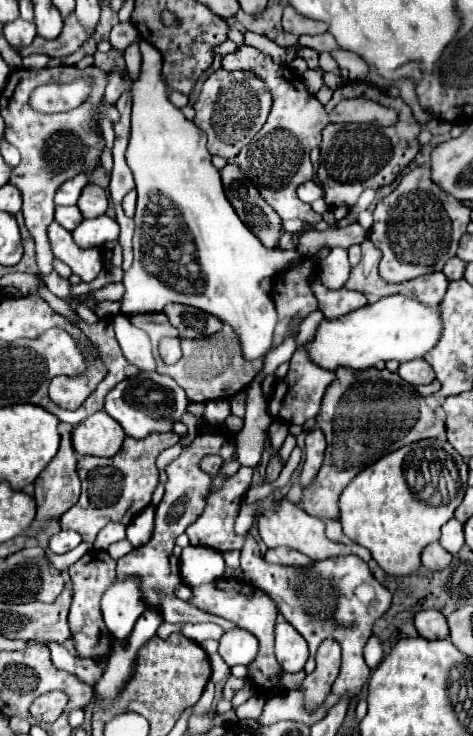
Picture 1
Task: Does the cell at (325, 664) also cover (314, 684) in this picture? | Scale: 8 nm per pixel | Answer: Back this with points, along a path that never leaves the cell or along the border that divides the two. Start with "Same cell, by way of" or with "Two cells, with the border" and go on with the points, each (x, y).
Same cell, by way of (324, 676)

